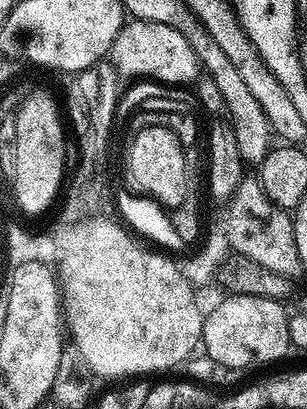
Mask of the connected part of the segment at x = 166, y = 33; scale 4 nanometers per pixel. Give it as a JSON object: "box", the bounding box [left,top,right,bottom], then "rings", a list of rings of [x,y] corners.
{"box":[110,19,202,86],"rings":[[[129,19],[114,38],[110,60],[121,77],[147,78],[169,86],[192,86],[201,79],[202,67],[184,34],[162,22]]]}

